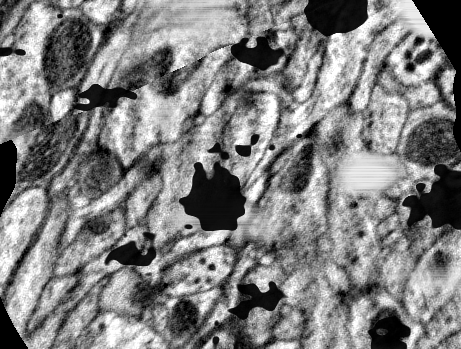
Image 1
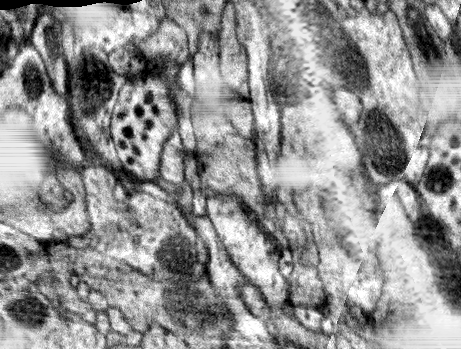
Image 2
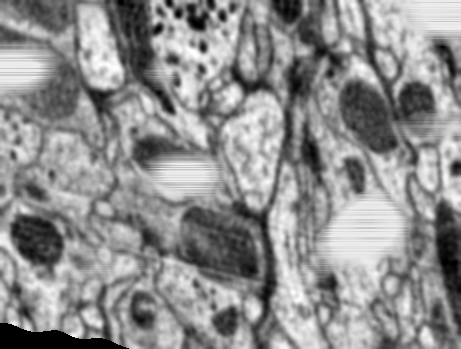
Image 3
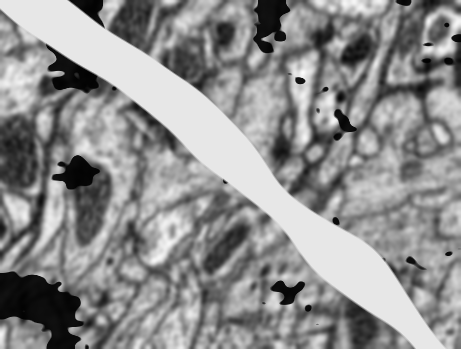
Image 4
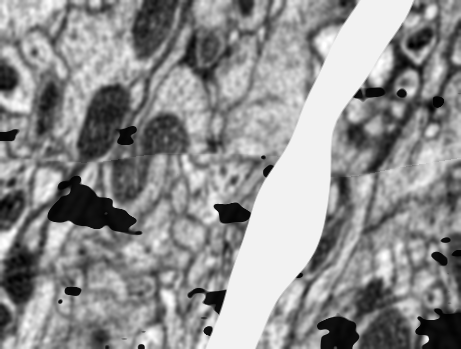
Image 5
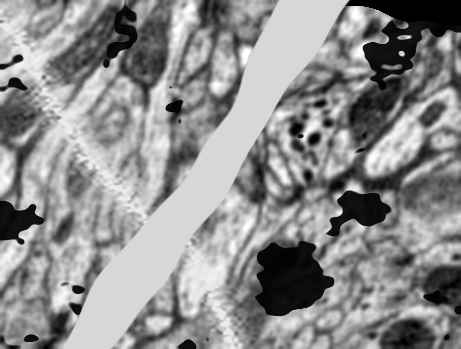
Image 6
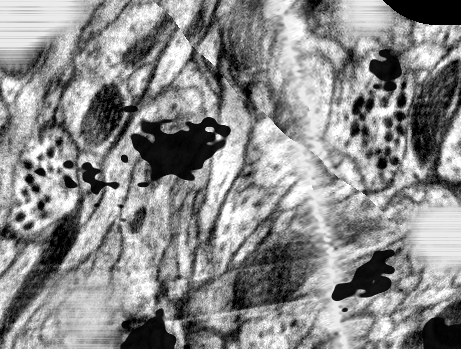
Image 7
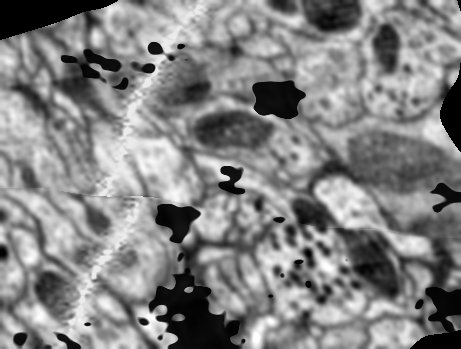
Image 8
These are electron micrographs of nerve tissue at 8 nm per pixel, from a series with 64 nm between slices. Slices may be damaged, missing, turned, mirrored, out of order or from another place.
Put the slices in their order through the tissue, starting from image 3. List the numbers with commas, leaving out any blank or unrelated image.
3, 8, 7, 6, 2, 1, 4, 5

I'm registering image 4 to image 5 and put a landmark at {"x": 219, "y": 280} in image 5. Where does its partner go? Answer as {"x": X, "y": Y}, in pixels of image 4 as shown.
{"x": 164, "y": 311}

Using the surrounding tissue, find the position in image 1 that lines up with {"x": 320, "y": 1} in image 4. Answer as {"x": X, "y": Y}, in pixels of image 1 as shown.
{"x": 116, "y": 317}

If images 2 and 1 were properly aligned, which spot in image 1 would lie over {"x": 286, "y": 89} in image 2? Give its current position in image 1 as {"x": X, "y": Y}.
{"x": 109, "y": 172}

